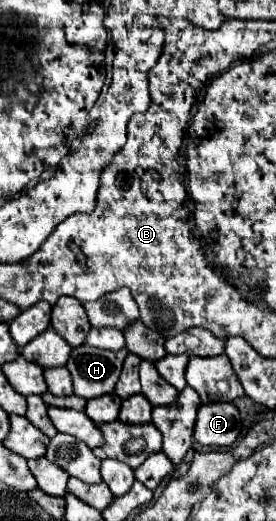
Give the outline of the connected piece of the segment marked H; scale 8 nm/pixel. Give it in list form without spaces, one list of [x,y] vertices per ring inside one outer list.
[[[89,344],[73,348],[67,360],[67,370],[73,378],[73,392],[85,400],[111,394],[115,390],[115,382],[119,380],[127,352],[127,348],[111,352],[91,348]]]

